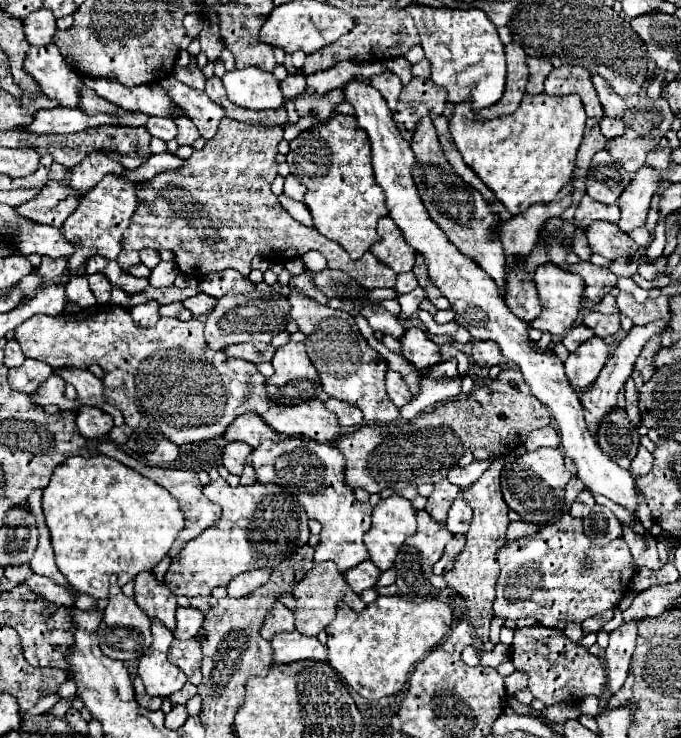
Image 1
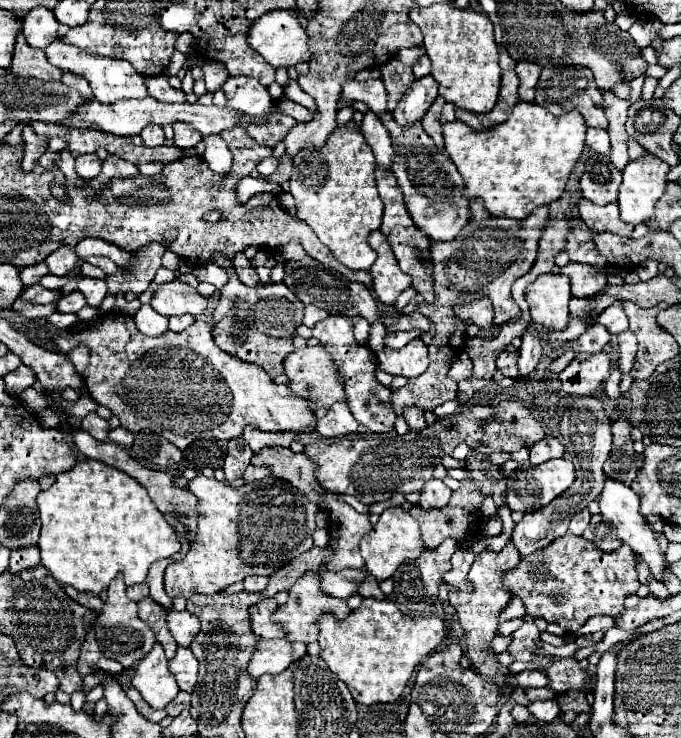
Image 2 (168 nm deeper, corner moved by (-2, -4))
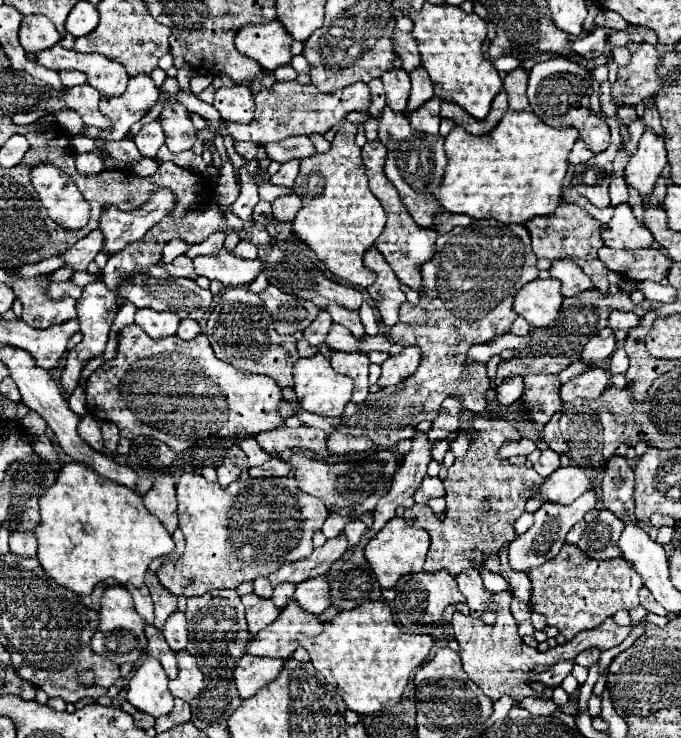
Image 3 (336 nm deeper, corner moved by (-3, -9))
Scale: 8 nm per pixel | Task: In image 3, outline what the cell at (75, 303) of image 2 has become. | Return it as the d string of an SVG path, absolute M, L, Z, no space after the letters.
M46 275L35 279L10 279L8 287L16 293L16 299L22 303L24 313L22 321L34 329L46 329L56 323L76 319L76 301L70 297L48 299L48 281Z

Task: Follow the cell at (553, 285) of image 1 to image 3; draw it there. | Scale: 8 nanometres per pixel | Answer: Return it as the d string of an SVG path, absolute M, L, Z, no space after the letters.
M534 279L526 283L514 297L514 311L532 327L548 327L554 323L562 305L558 279Z

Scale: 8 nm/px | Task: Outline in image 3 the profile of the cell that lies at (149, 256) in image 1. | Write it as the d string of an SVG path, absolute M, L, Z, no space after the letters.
M162 187L142 207L134 211L106 207L99 223L99 228L106 237L104 251L108 255L114 255L128 243L142 239L148 229L152 229L162 217L166 217L174 209L174 203L176 203L174 193Z

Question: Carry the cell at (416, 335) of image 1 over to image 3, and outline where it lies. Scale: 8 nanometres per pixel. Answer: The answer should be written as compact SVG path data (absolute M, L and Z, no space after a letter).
M404 347L396 357L388 357L380 365L382 375L378 379L378 385L380 387L396 385L408 379L408 375L412 375L412 371L416 371L418 365L420 365L420 351L416 351L416 347Z

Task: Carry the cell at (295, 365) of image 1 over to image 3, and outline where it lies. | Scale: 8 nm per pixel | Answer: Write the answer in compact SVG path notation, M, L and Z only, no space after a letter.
M314 355L310 359L298 359L294 367L294 381L296 381L296 395L302 403L302 409L326 415L326 417L338 417L344 411L344 405L352 397L352 379L346 375L340 375L332 369L330 361L324 355Z

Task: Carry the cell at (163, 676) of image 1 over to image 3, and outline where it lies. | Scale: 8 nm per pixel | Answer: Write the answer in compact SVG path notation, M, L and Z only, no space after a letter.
M148 655L142 659L128 683L126 701L152 717L172 711L174 697L168 689L168 677L156 659L148 659Z

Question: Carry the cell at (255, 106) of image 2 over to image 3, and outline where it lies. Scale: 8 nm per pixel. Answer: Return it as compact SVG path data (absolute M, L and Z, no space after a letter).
M246 85L216 89L212 105L230 123L248 123L254 117L254 95Z

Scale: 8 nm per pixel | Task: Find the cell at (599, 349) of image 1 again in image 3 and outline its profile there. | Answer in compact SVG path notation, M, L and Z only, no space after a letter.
M592 367L590 371L574 377L568 383L564 383L562 389L560 389L560 395L562 395L564 403L574 401L576 397L598 399L604 393L606 387L608 387L608 375L606 375L606 371L600 369L600 367Z

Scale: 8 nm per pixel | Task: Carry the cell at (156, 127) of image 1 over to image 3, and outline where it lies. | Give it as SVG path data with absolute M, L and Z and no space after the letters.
M152 121L148 125L144 125L136 135L134 135L134 143L138 147L138 151L144 157L156 157L160 145L164 145L164 131L160 127L158 121Z

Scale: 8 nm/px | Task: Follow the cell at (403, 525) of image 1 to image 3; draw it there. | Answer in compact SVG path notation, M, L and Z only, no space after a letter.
M394 517L384 525L384 529L374 539L370 539L364 553L366 553L366 559L374 571L380 587L390 589L396 585L396 581L400 577L422 571L428 545L430 545L430 535L424 529L410 527L408 523L404 523L402 517Z

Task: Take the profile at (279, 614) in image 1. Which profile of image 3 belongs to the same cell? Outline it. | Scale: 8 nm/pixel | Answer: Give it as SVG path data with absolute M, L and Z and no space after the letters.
M256 593L242 595L242 603L246 607L246 621L250 635L256 635L260 629L276 621L276 615L280 613L280 609L272 603L272 599L262 599Z

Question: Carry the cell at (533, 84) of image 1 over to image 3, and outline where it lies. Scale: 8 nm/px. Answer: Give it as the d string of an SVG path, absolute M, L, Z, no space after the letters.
M522 67L510 71L508 77L504 79L504 91L508 95L508 105L512 111L526 111L528 109L526 83L528 83L528 73Z

